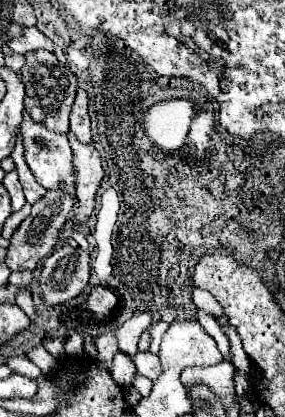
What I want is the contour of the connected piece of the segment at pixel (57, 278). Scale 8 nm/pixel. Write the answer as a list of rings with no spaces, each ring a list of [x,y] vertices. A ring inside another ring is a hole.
[[[63,245],[53,251],[39,275],[39,293],[47,305],[59,305],[77,297],[89,281],[89,253]]]

